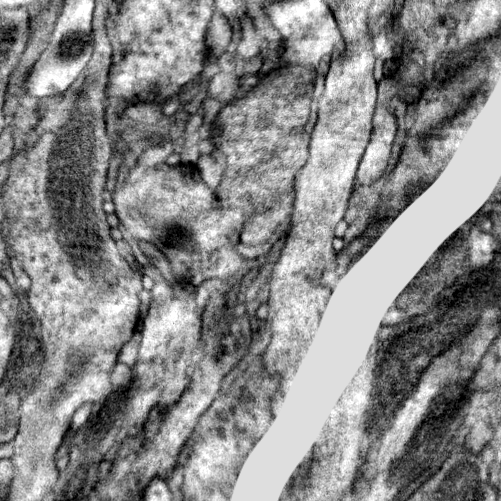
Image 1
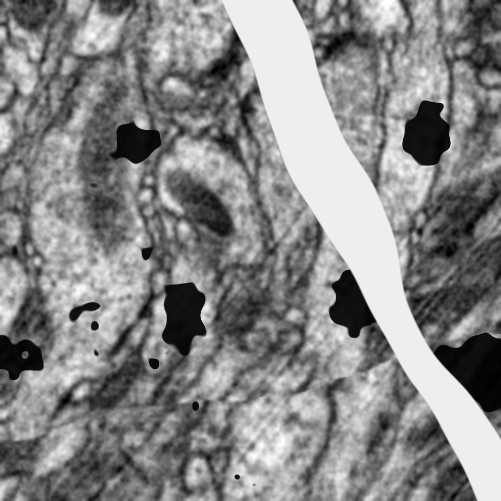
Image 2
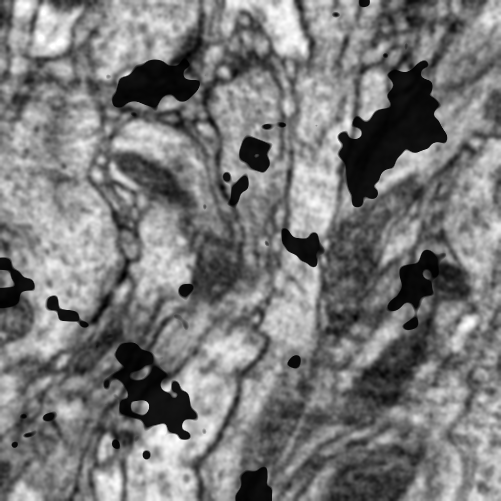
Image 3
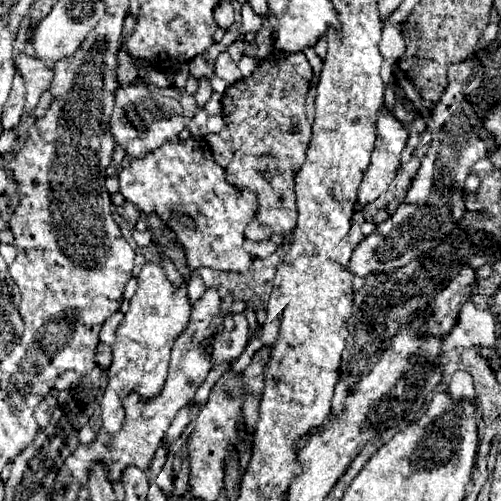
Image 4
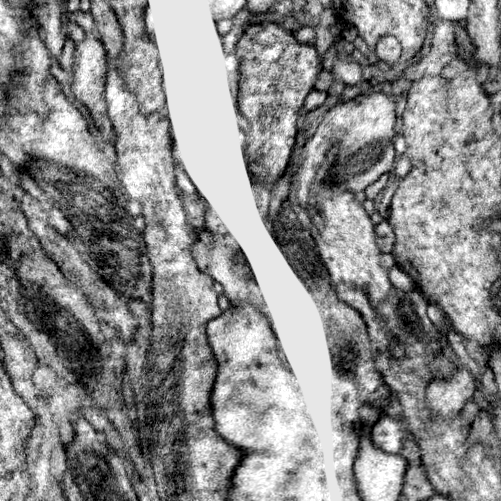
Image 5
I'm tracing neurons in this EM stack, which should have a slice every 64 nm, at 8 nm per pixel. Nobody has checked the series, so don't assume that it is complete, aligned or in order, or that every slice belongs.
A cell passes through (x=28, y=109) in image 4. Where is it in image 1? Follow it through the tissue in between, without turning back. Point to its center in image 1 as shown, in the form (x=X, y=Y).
(x=27, y=118)

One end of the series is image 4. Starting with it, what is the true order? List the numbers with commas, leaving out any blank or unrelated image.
4, 1, 2, 3, 5

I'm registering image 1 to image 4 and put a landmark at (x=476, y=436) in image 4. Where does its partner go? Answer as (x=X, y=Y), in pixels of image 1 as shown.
(x=497, y=479)

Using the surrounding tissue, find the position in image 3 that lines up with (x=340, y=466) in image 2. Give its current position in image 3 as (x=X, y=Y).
(x=230, y=456)

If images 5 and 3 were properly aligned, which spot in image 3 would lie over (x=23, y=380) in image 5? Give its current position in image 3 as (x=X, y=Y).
(x=454, y=402)

